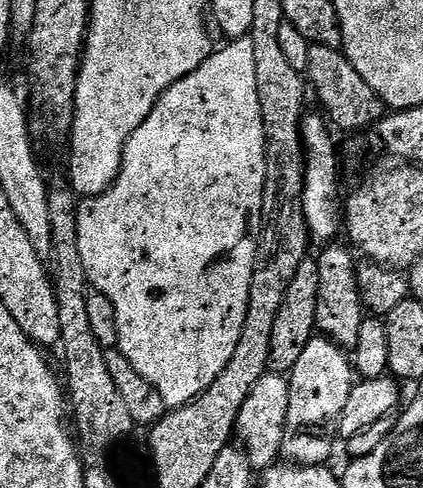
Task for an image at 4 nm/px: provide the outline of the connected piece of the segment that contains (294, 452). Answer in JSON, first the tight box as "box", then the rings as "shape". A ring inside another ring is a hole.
{"box":[282,338,356,467],"shape":[[[312,338],[304,345],[304,354],[289,371],[288,378],[288,421],[284,427],[282,455],[289,462],[304,467],[329,464],[334,438],[340,435],[338,422],[342,419],[344,405],[348,405],[348,393],[352,393],[356,382],[351,356],[328,338]]]}

